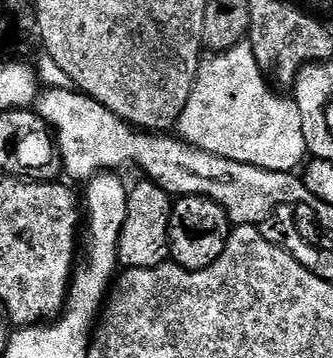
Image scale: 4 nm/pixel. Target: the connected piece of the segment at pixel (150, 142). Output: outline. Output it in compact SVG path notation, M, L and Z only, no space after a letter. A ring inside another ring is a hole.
M44 88L40 92L34 106L34 112L40 119L50 125L51 132L55 134L57 157L63 161L63 169L72 177L72 182L86 183L92 177L108 171L123 171L126 165L136 165L144 178L150 179L155 184L170 194L172 197L191 196L207 197L217 202L229 215L232 226L254 225L260 226L266 216L271 215L277 207L284 204L298 204L306 201L312 191L303 182L302 176L289 172L265 171L264 168L253 167L251 164L237 163L236 160L225 159L223 156L213 155L211 152L194 148L182 138L172 135L164 135L159 131L144 131L122 121L113 111L109 111L101 103L97 103L92 97L86 97L74 88L52 89Z

